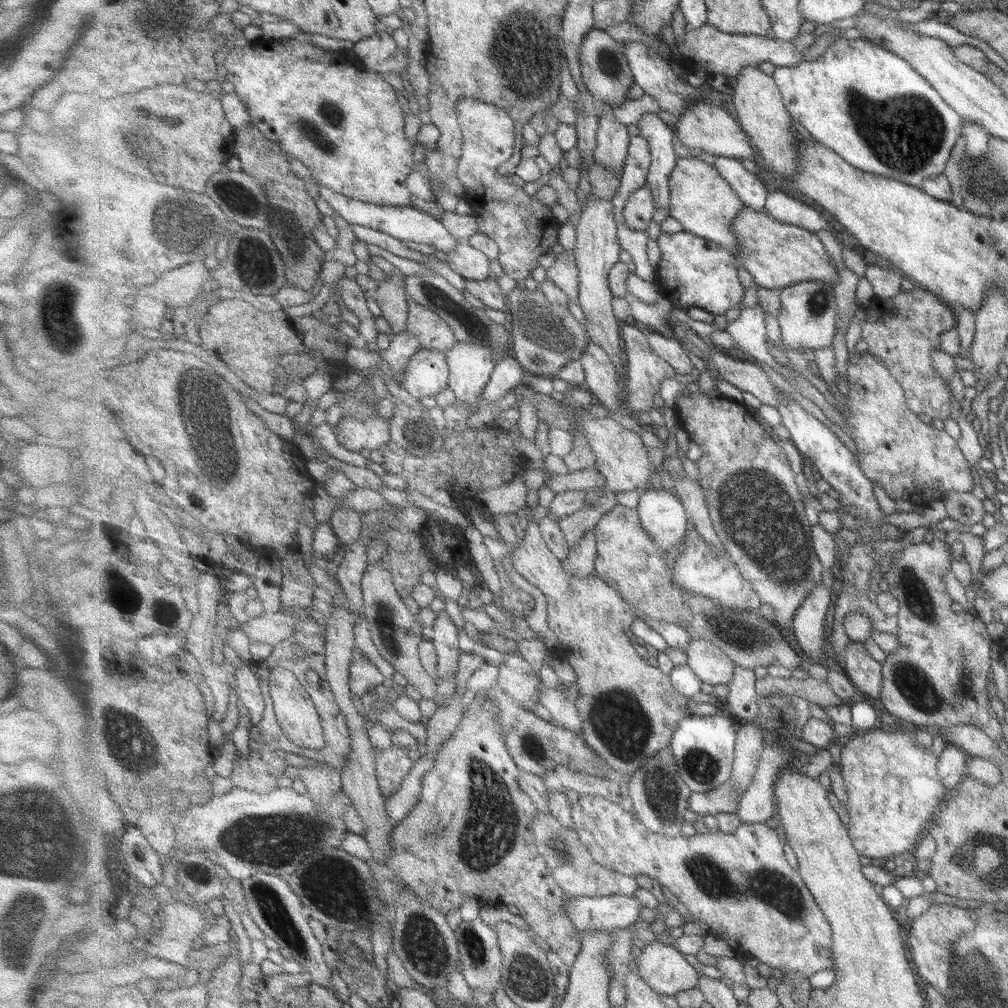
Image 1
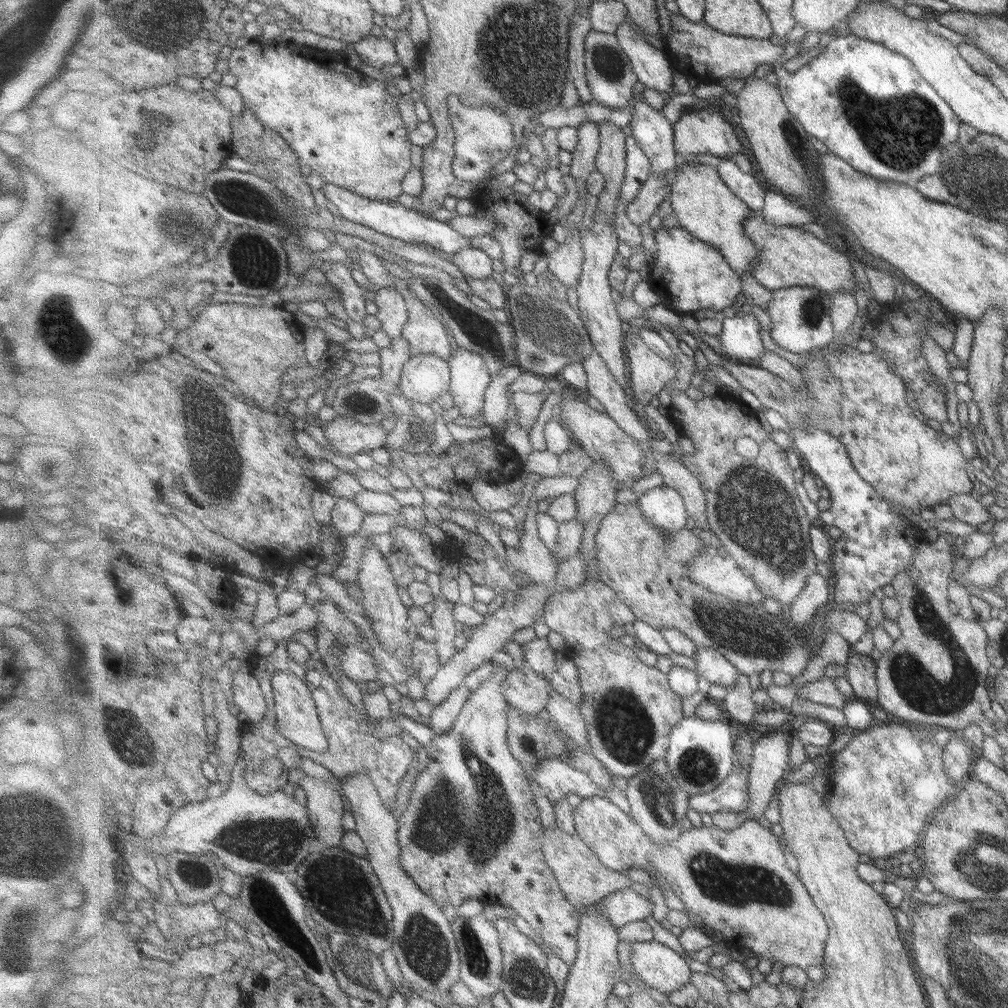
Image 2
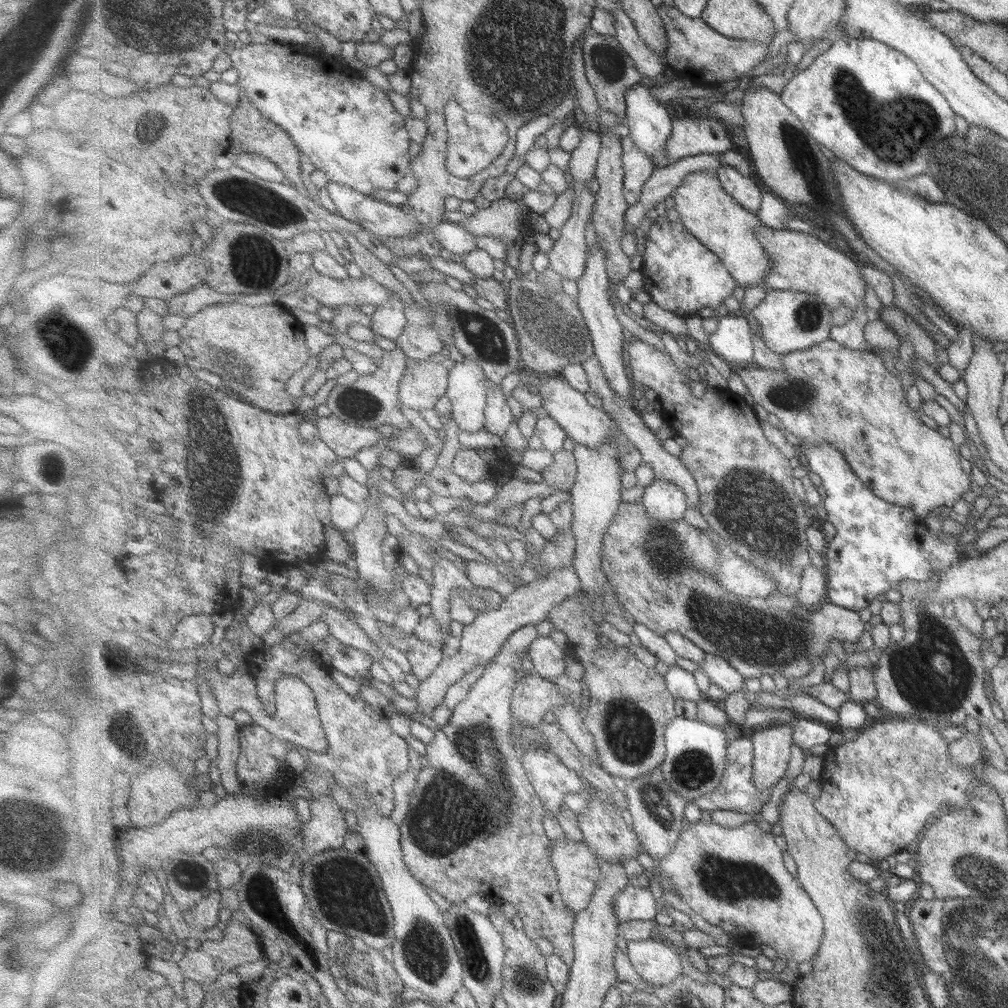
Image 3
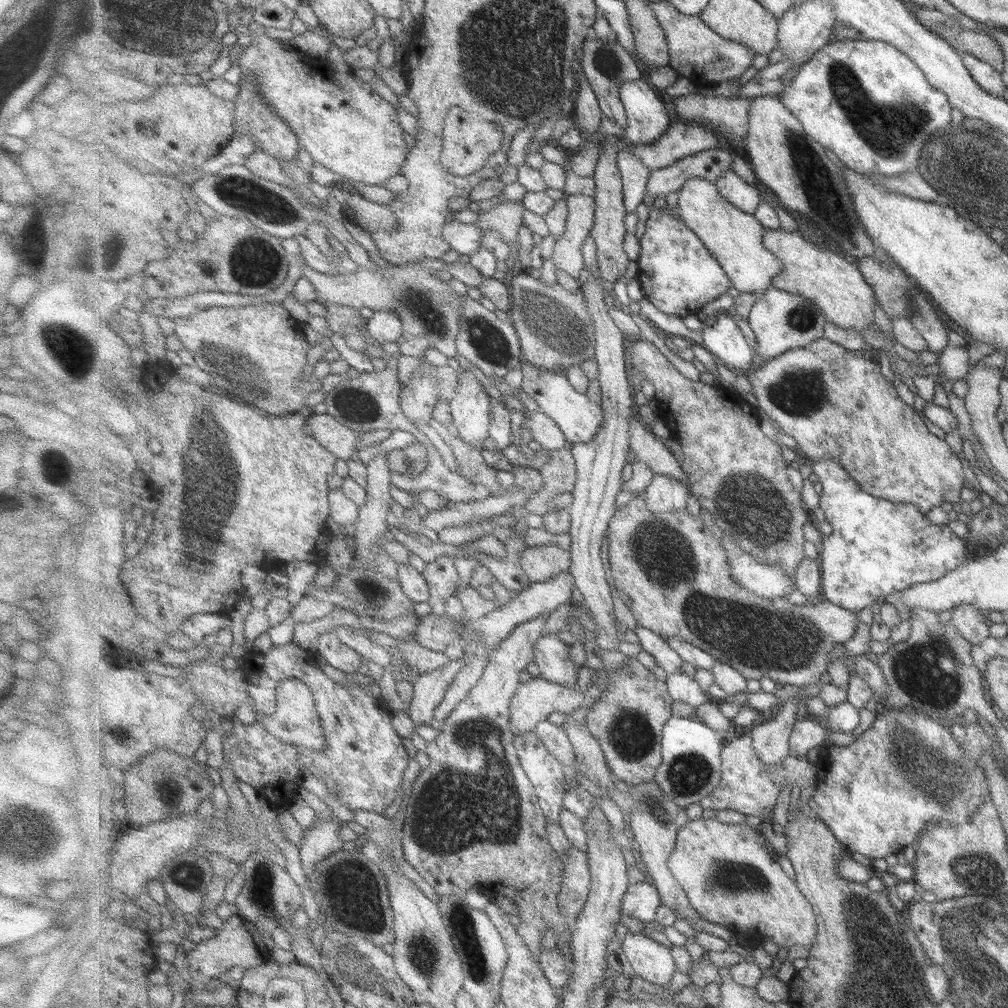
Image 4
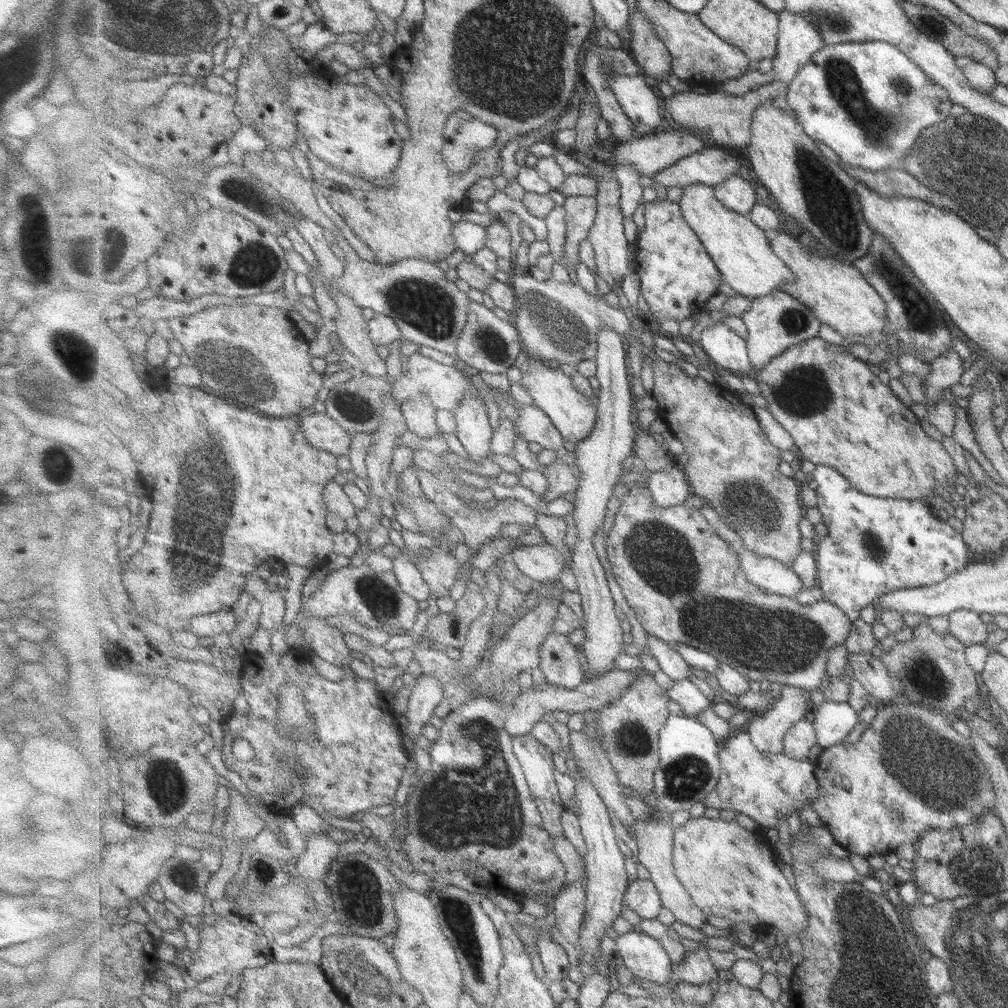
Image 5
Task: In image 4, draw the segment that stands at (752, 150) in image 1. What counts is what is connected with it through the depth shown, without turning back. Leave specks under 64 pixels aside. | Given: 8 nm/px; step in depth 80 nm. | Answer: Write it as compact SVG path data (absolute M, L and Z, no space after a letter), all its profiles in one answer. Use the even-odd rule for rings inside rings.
M674 120L670 129L657 142L644 146L634 146L634 151L651 170L657 170L671 166L678 160L686 159L700 152L720 148L723 140L720 140L720 142L719 140L719 136L711 127Z

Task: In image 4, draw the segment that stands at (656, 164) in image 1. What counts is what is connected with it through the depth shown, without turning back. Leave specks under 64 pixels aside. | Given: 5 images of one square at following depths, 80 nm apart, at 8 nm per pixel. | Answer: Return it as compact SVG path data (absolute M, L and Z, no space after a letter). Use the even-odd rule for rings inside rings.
M645 80L621 85L619 94L628 116L624 139L631 141L634 146L644 146L657 142L672 126L675 119L669 116L669 112L665 108L666 103L661 100L659 95L655 95L655 90Z

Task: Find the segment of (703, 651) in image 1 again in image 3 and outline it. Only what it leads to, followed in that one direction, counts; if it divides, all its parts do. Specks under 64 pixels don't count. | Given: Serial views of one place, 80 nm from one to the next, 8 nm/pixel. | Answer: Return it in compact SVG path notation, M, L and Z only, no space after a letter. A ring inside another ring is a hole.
M707 653L702 670L708 675L711 683L715 683L728 694L745 686L745 677L726 659L716 654Z

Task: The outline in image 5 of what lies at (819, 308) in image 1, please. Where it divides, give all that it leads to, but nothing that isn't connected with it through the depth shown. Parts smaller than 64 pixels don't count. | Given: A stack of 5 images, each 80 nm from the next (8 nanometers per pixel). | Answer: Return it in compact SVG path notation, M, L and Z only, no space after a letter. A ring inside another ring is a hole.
M775 290L769 296L753 300L751 310L741 319L748 332L746 342L753 366L752 374L763 370L789 348L801 345L811 338L818 338L822 326L822 321L805 304L782 290Z

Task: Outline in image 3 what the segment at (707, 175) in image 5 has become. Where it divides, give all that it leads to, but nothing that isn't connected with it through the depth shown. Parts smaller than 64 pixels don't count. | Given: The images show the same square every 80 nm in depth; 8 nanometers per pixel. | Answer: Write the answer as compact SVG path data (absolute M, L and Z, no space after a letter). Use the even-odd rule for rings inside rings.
M701 154L675 161L665 168L656 168L644 184L638 203L630 206L626 212L626 222L633 228L640 228L647 214L654 210L657 204L665 202L669 196L672 197L675 189L688 174L701 171L718 174L723 164L722 154Z

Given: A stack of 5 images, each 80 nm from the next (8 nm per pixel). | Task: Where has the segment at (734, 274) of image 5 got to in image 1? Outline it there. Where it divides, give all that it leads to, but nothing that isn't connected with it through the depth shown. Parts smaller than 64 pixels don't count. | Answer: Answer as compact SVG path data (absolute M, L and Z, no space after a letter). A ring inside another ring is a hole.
M699 157L679 158L671 173L671 208L670 216L675 218L685 232L720 244L728 248L738 260L741 244L734 233L734 222L745 210L742 197L738 195L714 164L707 164Z

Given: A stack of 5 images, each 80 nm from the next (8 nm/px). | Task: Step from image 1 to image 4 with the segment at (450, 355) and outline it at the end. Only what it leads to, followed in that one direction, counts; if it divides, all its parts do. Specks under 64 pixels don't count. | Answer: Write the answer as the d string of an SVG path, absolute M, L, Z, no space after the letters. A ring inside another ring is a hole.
M460 370L461 378L456 386L456 395L450 400L453 425L457 429L459 439L469 446L481 447L482 442L489 438L491 426L492 401L475 374Z

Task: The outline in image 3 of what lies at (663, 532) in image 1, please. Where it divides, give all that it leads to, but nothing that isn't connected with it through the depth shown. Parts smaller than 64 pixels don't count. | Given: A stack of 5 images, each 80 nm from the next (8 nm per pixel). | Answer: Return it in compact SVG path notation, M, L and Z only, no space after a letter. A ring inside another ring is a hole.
M657 478L644 489L641 502L651 518L662 522L678 522L688 508L686 492L681 487Z

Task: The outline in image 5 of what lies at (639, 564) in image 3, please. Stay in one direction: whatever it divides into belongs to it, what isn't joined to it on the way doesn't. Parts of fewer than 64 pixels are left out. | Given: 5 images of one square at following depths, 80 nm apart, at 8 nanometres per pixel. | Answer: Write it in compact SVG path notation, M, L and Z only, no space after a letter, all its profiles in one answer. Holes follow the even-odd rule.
M634 486L627 494L621 498L620 506L614 516L615 524L612 525L608 532L608 537L605 540L608 559L610 560L611 572L615 577L616 582L621 585L622 591L626 596L626 601L629 606L635 611L638 621L649 635L656 636L670 645L675 646L677 643L689 644L699 650L703 650L712 654L719 660L720 663L730 664L736 668L741 674L744 674L751 681L776 682L782 686L789 685L797 688L803 688L807 692L815 689L822 689L826 685L825 676L828 674L828 655L832 648L839 644L845 644L845 640L849 638L851 632L851 619L843 612L842 608L831 604L831 601L826 601L824 598L821 601L814 601L810 605L801 605L797 600L788 596L779 596L771 592L763 592L762 588L755 586L747 580L747 574L743 573L741 560L737 556L737 552L731 550L729 541L725 542L723 537L719 536L717 529L706 519L705 513L701 508L689 507L684 502L670 506L669 508L661 508L654 503L654 497L647 486Z

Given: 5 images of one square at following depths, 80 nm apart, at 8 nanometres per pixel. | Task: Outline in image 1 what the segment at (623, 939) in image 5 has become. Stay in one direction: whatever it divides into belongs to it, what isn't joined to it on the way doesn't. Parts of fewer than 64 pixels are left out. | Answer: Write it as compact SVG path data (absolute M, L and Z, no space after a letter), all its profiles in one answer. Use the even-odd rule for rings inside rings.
M655 941L638 944L639 961L635 969L655 992L663 996L677 996L679 992L698 986L700 978L686 955L673 945Z

